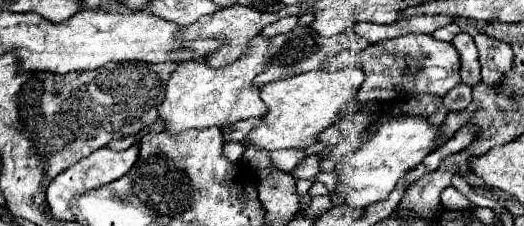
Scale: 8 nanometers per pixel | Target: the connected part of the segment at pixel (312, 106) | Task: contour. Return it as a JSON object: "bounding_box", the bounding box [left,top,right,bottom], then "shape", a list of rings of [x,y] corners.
{"bounding_box":[246,69,364,151],"shape":[[[342,69],[336,73],[308,71],[302,75],[262,85],[260,97],[268,105],[268,113],[260,119],[260,125],[246,135],[246,143],[264,151],[310,147],[320,131],[336,123],[338,111],[356,95],[362,81],[364,81],[362,71]]]}

